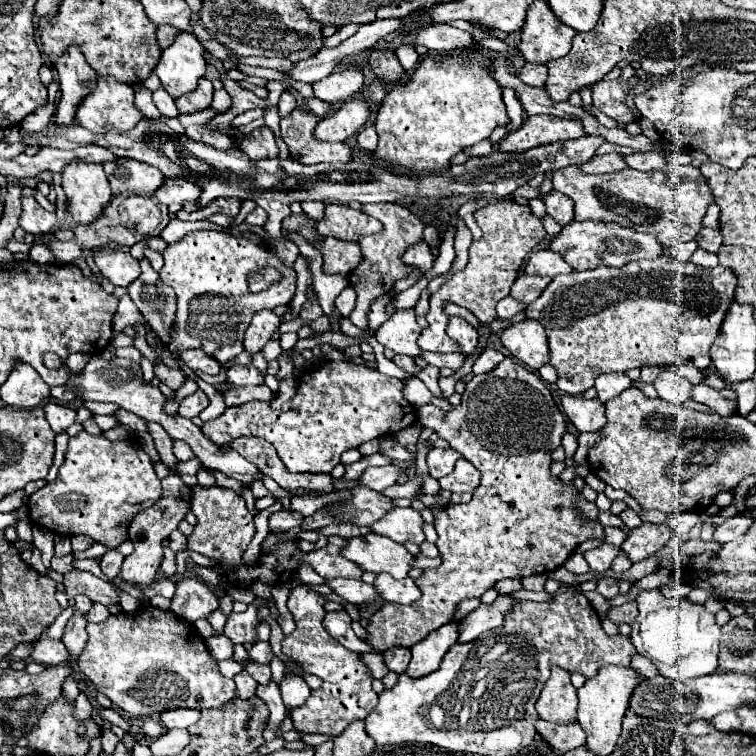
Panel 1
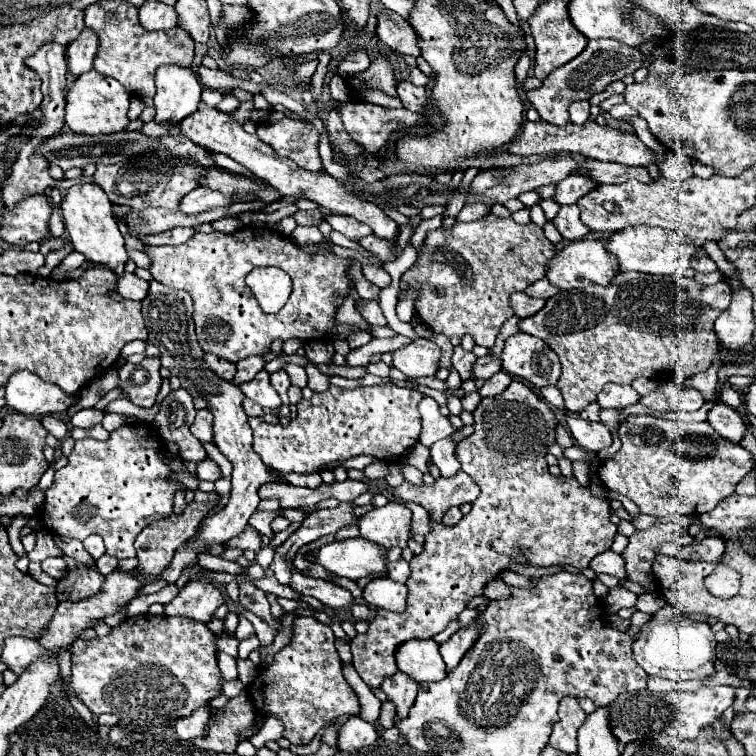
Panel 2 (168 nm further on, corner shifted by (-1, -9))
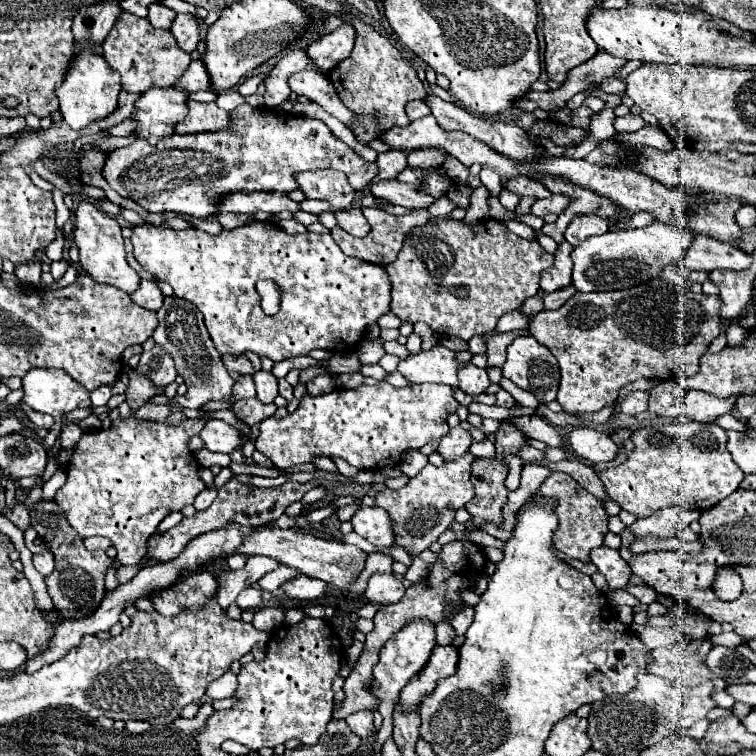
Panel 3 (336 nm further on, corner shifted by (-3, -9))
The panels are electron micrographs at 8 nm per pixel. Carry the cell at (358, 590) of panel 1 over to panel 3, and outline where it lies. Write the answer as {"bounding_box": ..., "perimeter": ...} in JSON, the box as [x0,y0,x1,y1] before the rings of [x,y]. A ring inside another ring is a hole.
{"bounding_box":[281,576,327,602],"perimeter":[[[295,576],[281,584],[281,590],[285,592],[287,598],[305,600],[305,602],[323,598],[325,588],[327,588],[327,584],[323,584],[323,580],[315,580],[315,578],[307,578],[307,576]]]}

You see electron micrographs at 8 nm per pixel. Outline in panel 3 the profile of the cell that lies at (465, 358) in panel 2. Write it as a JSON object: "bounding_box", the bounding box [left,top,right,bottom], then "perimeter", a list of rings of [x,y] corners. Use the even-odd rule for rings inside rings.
{"bounding_box":[459,362,491,396],"perimeter":[[[471,362],[465,364],[463,372],[459,372],[459,388],[467,394],[467,396],[479,396],[487,390],[487,386],[491,384],[489,382],[489,376],[487,376],[487,370],[485,368],[477,368],[473,366]]]}

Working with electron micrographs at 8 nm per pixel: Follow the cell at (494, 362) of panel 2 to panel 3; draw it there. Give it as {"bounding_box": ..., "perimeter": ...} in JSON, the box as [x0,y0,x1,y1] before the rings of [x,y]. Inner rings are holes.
{"bounding_box":[487,330,527,366],"perimeter":[[[527,330],[521,332],[507,332],[507,334],[495,334],[487,340],[487,366],[501,366],[505,362],[505,350],[515,340],[515,336],[527,336]]]}

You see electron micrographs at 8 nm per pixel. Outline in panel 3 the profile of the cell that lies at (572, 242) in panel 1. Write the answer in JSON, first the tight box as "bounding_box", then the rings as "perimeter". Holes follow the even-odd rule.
{"bounding_box":[681,236,753,270],"perimeter":[[[697,236],[691,244],[691,248],[685,254],[685,260],[681,262],[689,270],[745,270],[753,262],[751,254],[739,252],[729,242],[715,240],[711,236]]]}

